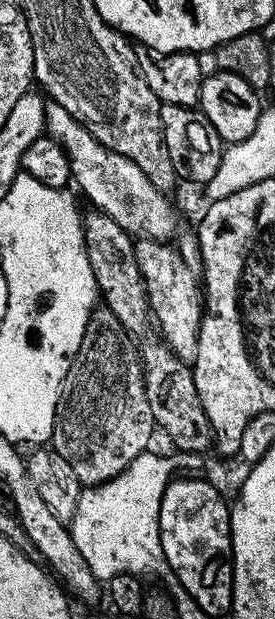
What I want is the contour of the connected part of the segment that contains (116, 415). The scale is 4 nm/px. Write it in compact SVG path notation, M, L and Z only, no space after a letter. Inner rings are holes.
M104 306L95 307L84 330L80 350L70 363L58 395L52 447L60 454L60 458L68 462L68 466L72 466L81 484L93 486L116 478L116 474L124 471L141 452L147 451L151 447L150 439L154 432L156 436L152 406L148 406L148 394L144 390L142 362L138 358L137 347L120 326L116 314L112 314Z

